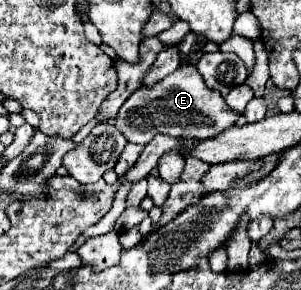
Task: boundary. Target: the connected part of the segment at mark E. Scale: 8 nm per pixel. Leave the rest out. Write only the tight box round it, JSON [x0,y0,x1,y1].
[116,65,238,145]

